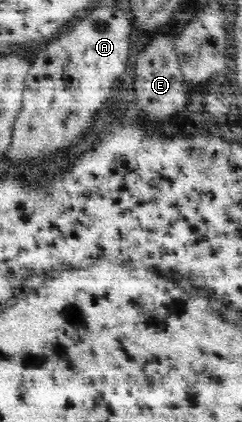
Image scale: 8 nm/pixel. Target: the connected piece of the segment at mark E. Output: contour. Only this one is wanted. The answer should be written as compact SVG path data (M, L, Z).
M156 35L146 47L144 51L136 57L136 65L134 65L134 89L136 89L136 97L138 97L138 105L140 109L148 115L148 119L152 121L164 121L170 115L174 115L176 111L180 111L188 99L188 87L184 82L178 54L175 50L174 41L168 35Z

